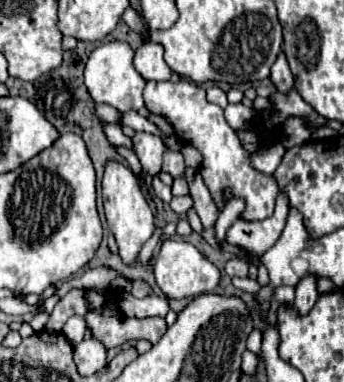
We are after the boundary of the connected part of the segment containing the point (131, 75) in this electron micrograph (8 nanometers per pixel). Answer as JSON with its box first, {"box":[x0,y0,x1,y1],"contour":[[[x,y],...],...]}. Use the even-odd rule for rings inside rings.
{"box":[84,41,146,113],"contour":[[[108,41],[90,53],[90,59],[86,61],[84,67],[84,85],[96,103],[108,103],[120,113],[130,109],[138,111],[140,107],[144,107],[142,91],[146,81],[134,69],[132,57],[134,57],[134,49],[126,41]]]}

